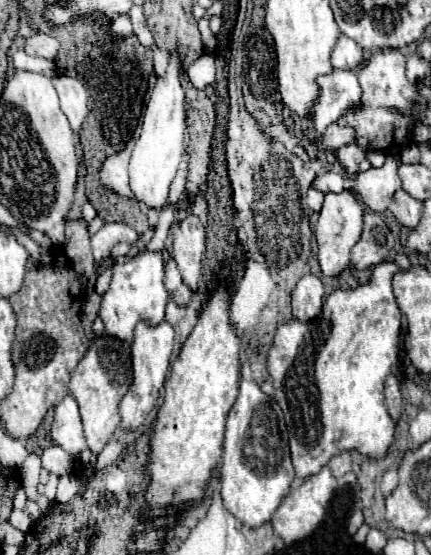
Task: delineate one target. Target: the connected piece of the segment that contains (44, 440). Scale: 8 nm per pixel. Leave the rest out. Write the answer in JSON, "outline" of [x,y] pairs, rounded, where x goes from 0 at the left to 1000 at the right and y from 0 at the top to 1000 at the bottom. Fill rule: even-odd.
{"outline":[[[121,744],[107,748],[107,755],[88,769],[88,777],[65,791],[65,813],[70,816],[97,816],[111,802],[121,802],[121,791],[116,791],[116,762],[121,762]]]}

